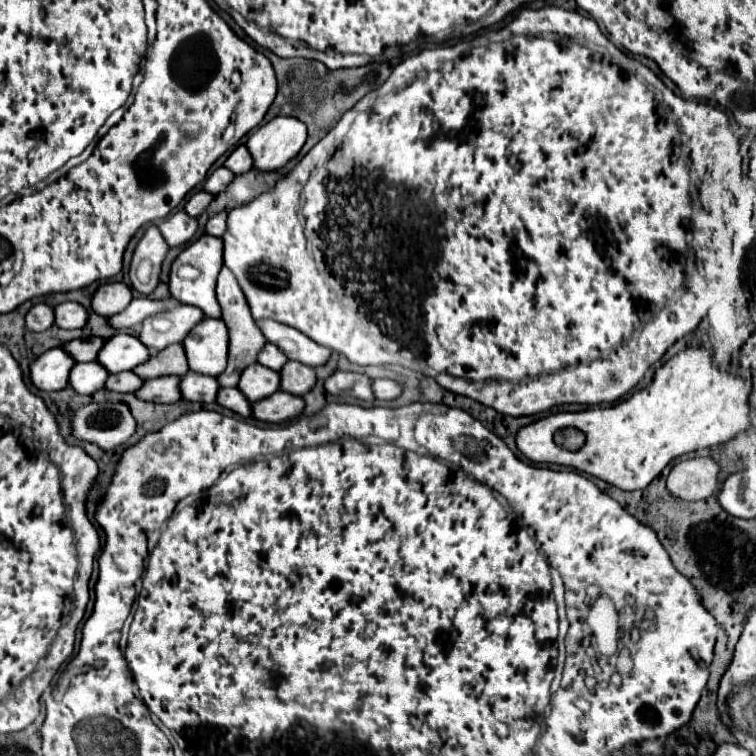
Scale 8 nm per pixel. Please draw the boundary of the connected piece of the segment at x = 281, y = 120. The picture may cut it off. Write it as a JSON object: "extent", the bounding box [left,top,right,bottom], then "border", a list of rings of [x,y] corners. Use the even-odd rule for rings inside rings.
{"extent":[247,117,307,171],"border":[[[275,117],[259,127],[249,139],[247,149],[253,157],[253,169],[279,171],[301,151],[307,129],[295,117]]]}

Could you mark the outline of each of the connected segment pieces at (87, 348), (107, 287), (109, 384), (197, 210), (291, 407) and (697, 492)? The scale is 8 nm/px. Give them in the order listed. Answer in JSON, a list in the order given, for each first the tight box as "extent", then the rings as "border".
[{"extent":[63,337,103,363],"border":[[[99,337],[73,339],[67,345],[63,345],[63,349],[67,349],[67,353],[71,353],[71,357],[75,357],[75,363],[95,361],[95,355],[99,353],[101,347],[103,347],[103,339],[99,339]]]},{"extent":[91,283,131,317],"border":[[[105,283],[93,293],[91,309],[101,317],[111,317],[123,311],[131,299],[131,289],[125,283]]]},{"extent":[105,371,143,393],"border":[[[133,371],[109,375],[105,381],[105,389],[117,391],[117,393],[135,393],[135,389],[139,389],[139,385],[143,385],[143,379],[137,377]]]},{"extent":[185,191,213,217],"border":[[[199,191],[199,193],[195,193],[195,195],[187,201],[185,213],[187,213],[189,217],[199,217],[199,215],[203,213],[203,209],[205,209],[211,201],[213,201],[213,195],[209,195],[209,193],[205,193],[205,191]]]},{"extent":[251,391,305,423],"border":[[[275,391],[271,397],[265,397],[263,401],[251,405],[253,409],[251,417],[267,423],[283,423],[287,419],[299,417],[303,407],[305,407],[303,397],[295,397],[285,391]]]},{"extent":[667,457,719,501],"border":[[[711,457],[687,459],[671,469],[667,477],[667,489],[671,495],[683,501],[701,501],[711,497],[719,487],[717,475],[719,465]]]}]

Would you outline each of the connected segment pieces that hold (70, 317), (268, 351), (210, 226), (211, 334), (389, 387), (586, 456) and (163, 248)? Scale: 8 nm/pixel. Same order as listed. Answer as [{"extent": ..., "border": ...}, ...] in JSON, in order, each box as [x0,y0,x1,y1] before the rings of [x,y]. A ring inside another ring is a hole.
[{"extent":[53,303,87,329],"border":[[[61,303],[53,309],[55,325],[61,329],[81,329],[87,323],[87,311],[79,303]]]},{"extent":[257,345,287,371],"border":[[[263,345],[263,349],[259,351],[259,357],[257,357],[257,363],[273,369],[273,371],[279,371],[283,365],[285,365],[287,357],[275,347],[275,345]]]},{"extent":[205,213,227,237],"border":[[[217,213],[213,215],[207,225],[205,225],[205,233],[207,235],[213,235],[213,237],[221,237],[225,233],[225,219],[227,219],[227,213]]]},{"extent":[183,319,229,377],"border":[[[203,319],[183,339],[183,349],[191,371],[217,377],[227,367],[229,337],[227,327],[219,319]]]},{"extent":[371,379,401,401],"border":[[[371,379],[371,389],[375,389],[375,399],[391,401],[401,395],[401,387],[391,379]]]},{"extent":[515,349,751,491],"border":[[[685,349],[663,363],[651,385],[635,391],[629,399],[609,407],[551,413],[521,427],[515,435],[515,443],[517,449],[533,463],[573,467],[623,491],[645,489],[671,459],[725,443],[743,431],[747,427],[749,393],[751,383],[719,371],[707,349]],[[561,427],[575,427],[583,431],[585,445],[579,451],[565,451],[557,447],[553,443],[553,433]]]},{"extent":[129,225,169,295],"border":[[[151,225],[141,237],[141,241],[137,243],[131,259],[129,279],[132,289],[139,291],[141,295],[149,295],[155,289],[161,271],[161,261],[165,259],[167,251],[169,247],[163,241],[159,229]]]}]

